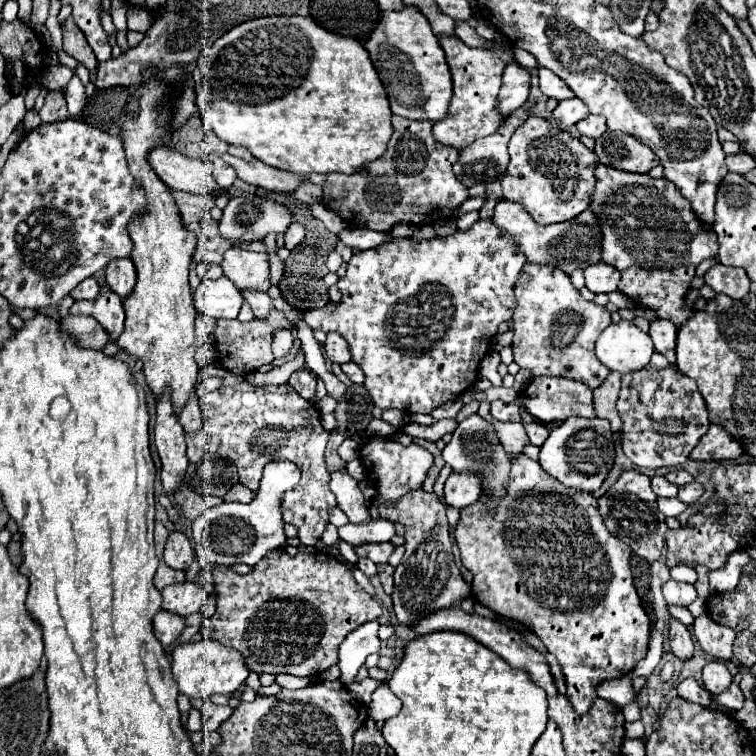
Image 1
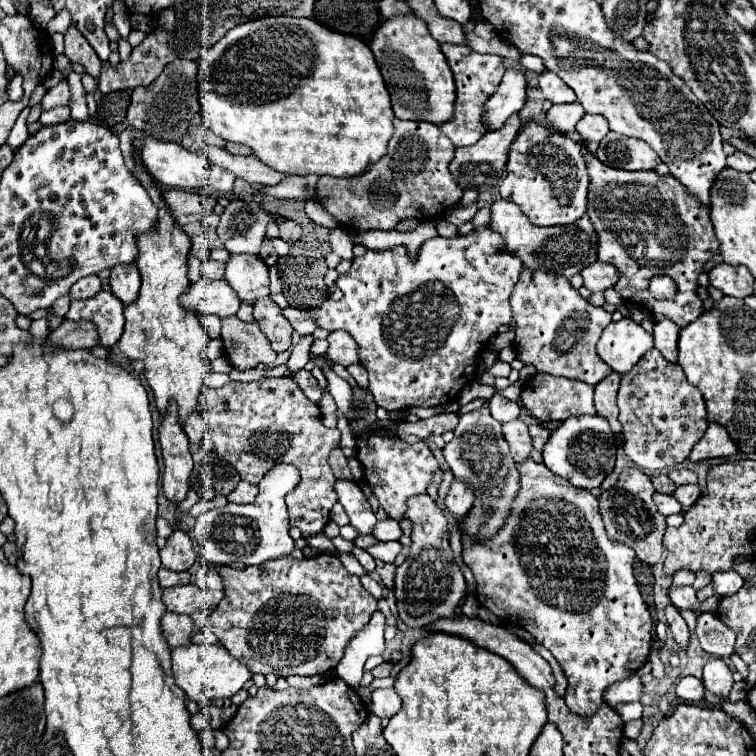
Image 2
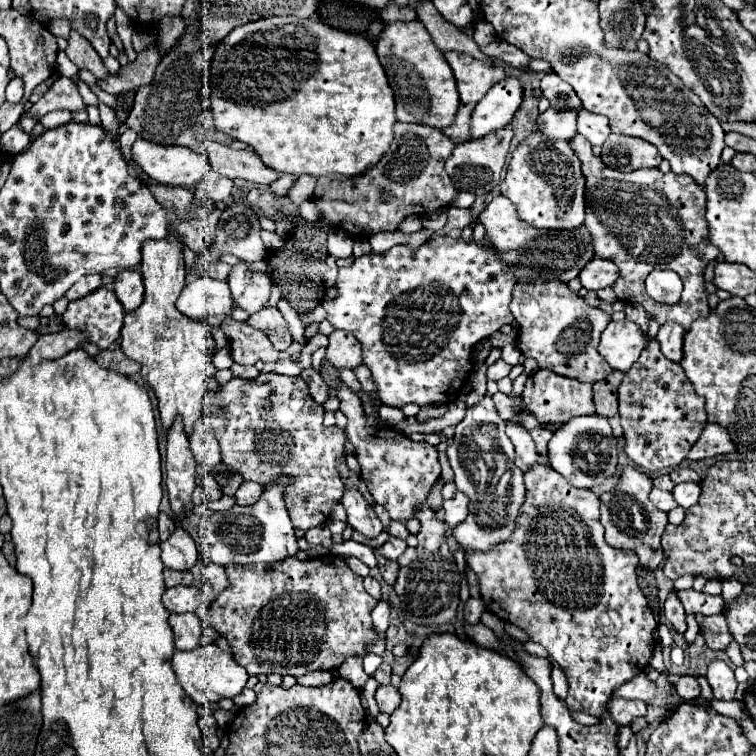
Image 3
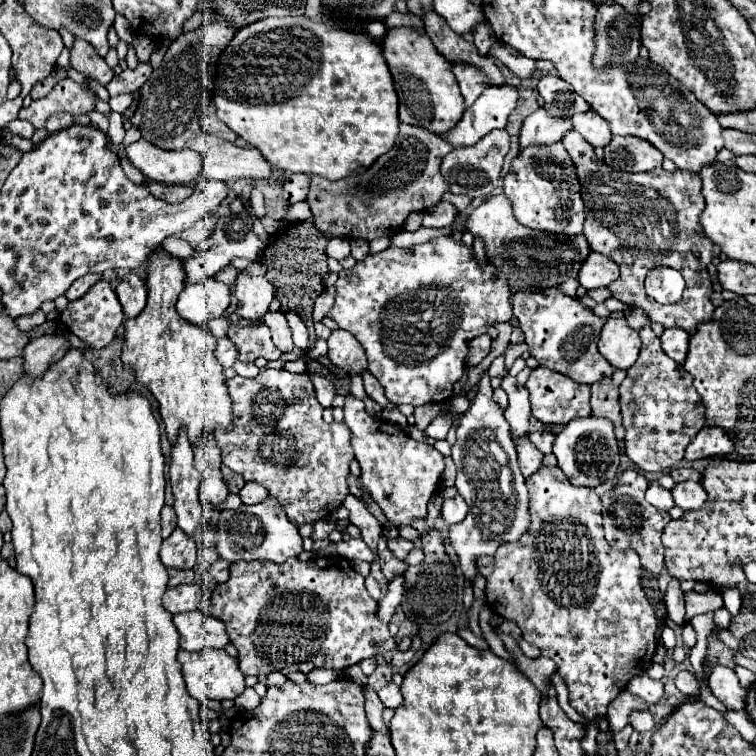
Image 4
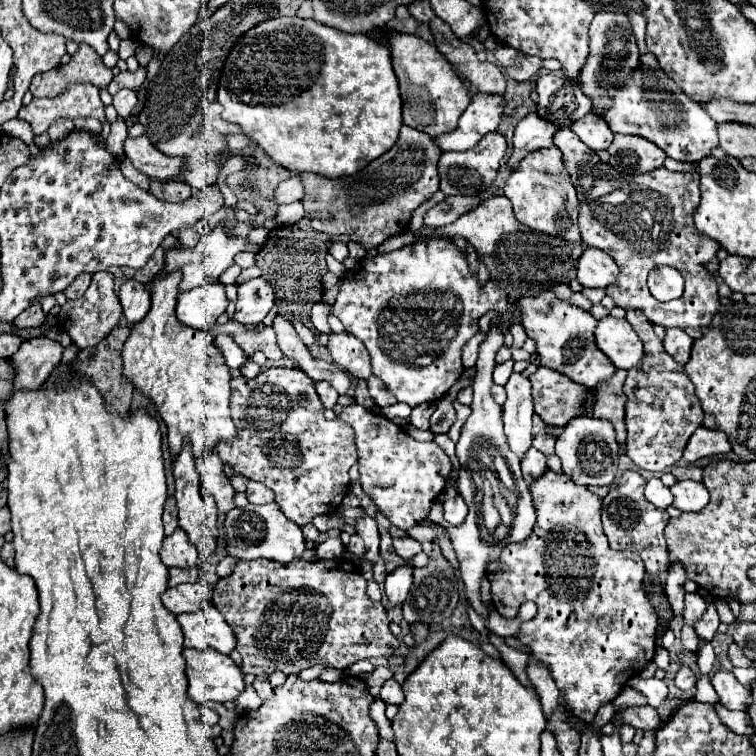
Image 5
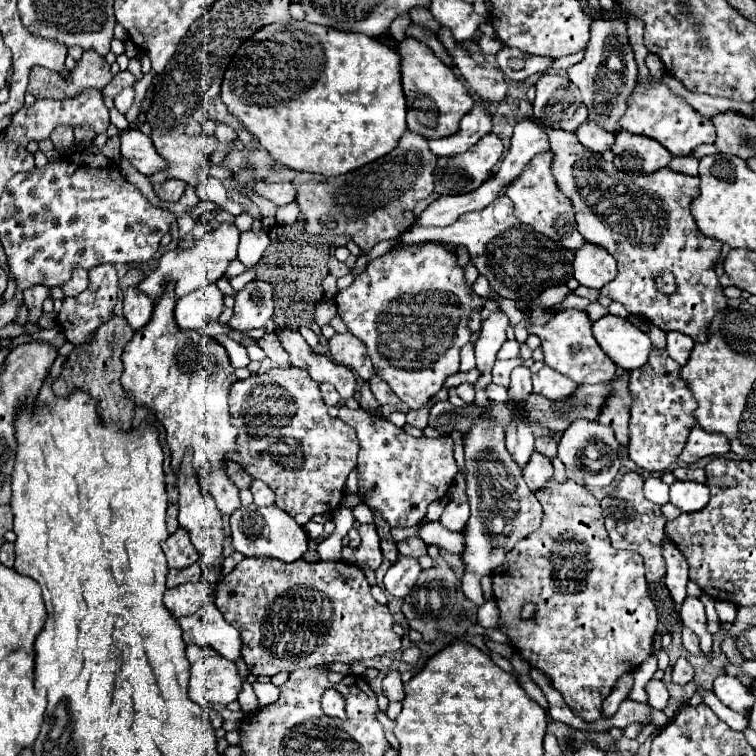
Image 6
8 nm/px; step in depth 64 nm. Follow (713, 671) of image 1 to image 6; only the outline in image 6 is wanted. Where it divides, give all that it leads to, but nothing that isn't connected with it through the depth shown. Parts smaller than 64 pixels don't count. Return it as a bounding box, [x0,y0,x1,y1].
[714,674,754,714]

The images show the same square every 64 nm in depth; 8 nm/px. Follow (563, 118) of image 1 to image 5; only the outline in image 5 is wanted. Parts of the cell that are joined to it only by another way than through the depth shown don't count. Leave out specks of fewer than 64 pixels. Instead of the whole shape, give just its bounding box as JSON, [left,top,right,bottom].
[508,112,558,172]

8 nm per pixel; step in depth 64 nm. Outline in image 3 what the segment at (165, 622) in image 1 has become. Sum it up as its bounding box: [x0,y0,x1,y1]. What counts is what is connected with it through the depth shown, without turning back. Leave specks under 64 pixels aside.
[168,612,222,650]

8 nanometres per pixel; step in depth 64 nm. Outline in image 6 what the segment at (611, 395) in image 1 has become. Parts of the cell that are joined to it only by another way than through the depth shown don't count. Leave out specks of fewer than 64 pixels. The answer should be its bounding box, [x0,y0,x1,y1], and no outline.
[598,374,630,446]

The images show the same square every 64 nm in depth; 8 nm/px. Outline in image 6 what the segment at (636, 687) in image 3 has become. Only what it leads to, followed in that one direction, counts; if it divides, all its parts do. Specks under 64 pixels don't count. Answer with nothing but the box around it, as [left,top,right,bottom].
[646,680,668,710]

